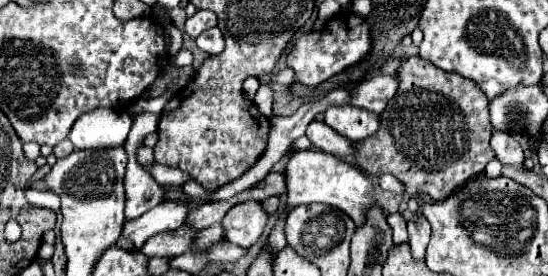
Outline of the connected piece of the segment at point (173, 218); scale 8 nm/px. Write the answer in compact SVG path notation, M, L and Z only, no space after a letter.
M165 201L153 209L149 209L145 215L137 219L127 219L125 227L121 231L121 239L117 239L115 247L125 247L125 251L139 251L145 241L157 233L175 231L183 225L189 209L185 203L177 201Z

